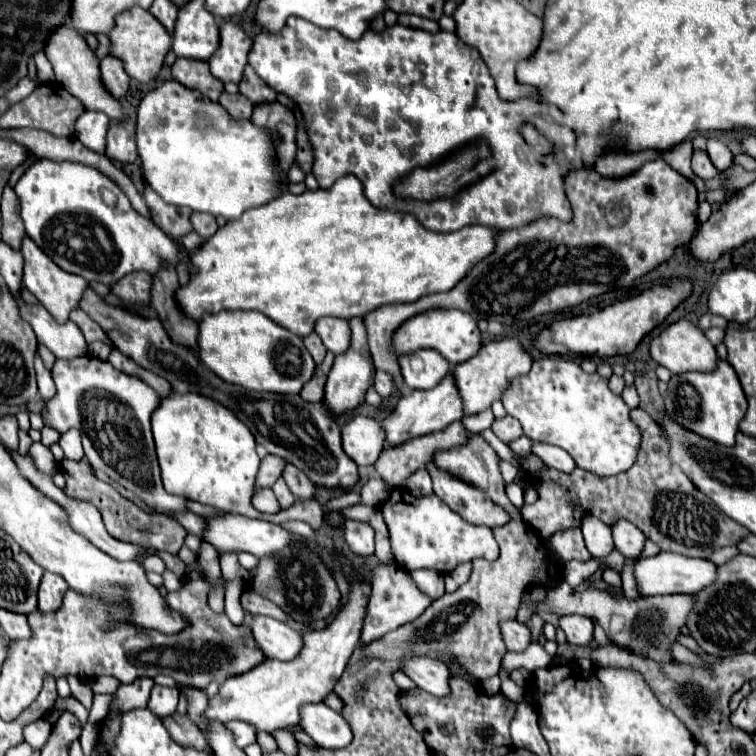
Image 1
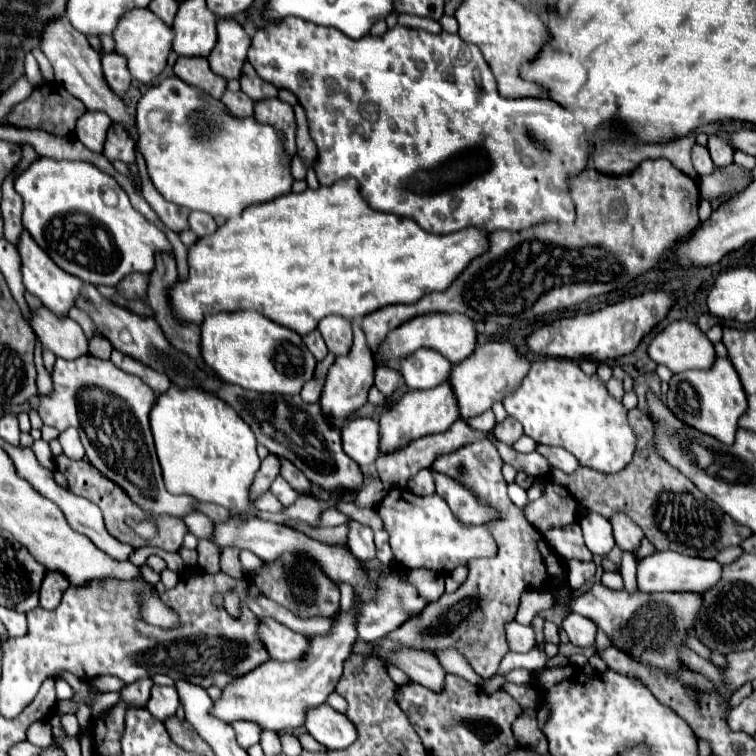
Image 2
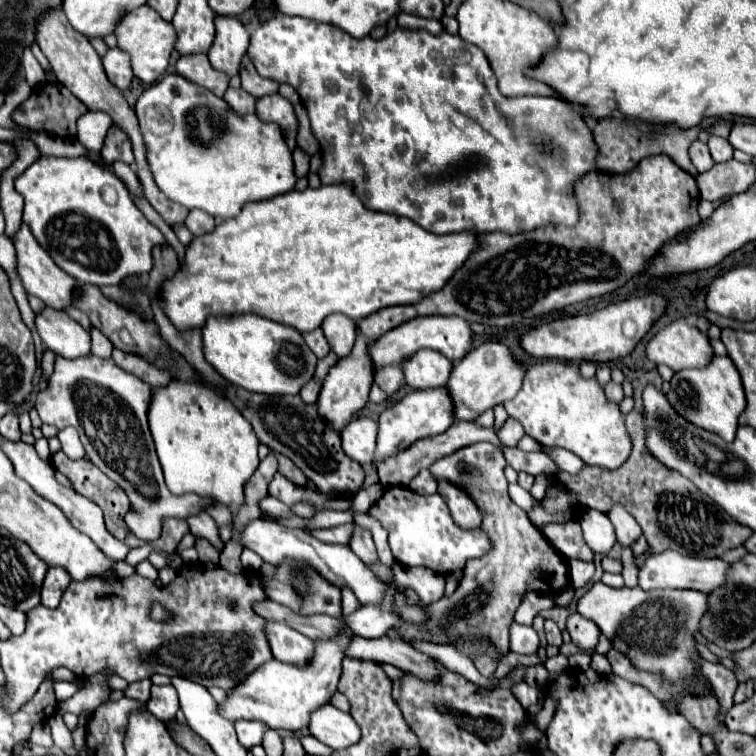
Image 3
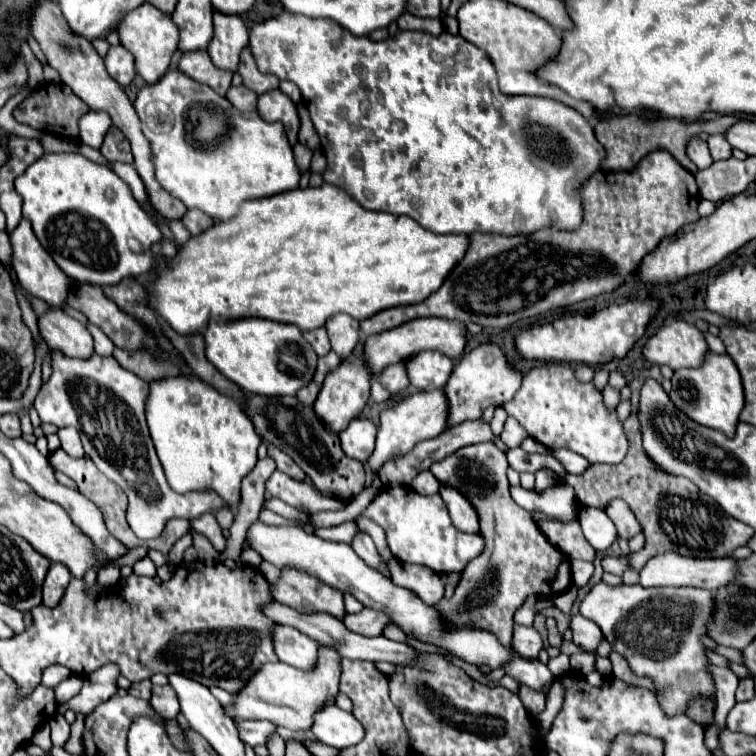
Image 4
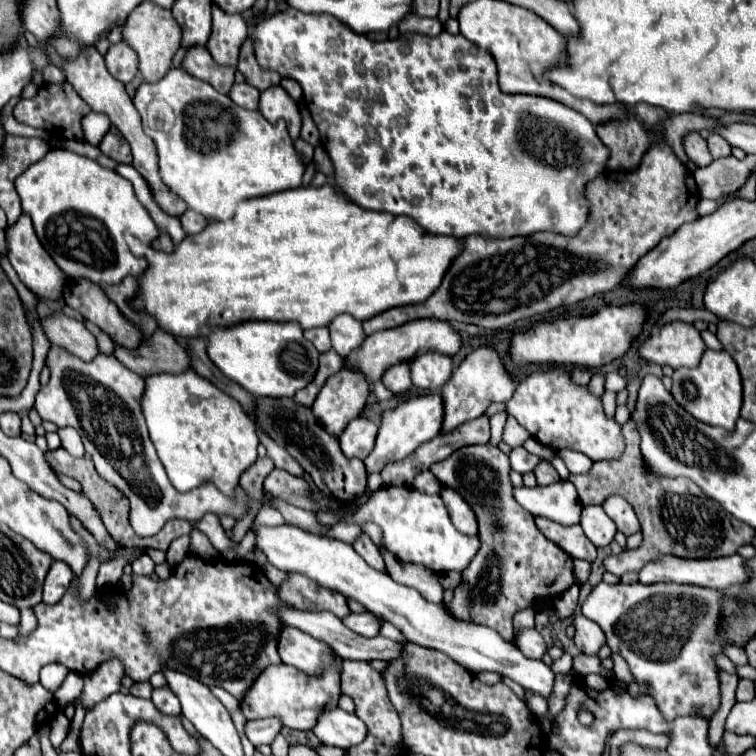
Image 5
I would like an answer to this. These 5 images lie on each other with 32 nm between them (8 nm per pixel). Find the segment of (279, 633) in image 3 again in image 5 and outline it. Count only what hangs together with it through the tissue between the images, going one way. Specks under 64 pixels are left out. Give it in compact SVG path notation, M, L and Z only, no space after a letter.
M292 626L284 628L280 634L280 658L284 664L290 664L310 676L320 676L328 666L338 670L342 668L340 656L328 644Z

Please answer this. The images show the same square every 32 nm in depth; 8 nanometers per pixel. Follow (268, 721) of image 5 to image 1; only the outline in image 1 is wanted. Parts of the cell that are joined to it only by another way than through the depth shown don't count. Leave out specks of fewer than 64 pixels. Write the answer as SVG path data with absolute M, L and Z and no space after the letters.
M226 722L226 728L230 728L234 732L234 740L240 748L246 748L250 744L256 742L256 728L252 724L246 722Z

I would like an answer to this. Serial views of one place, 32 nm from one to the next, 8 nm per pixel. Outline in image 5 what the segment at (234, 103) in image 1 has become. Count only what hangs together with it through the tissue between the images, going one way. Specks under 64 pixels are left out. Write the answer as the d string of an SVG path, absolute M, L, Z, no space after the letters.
M234 84L230 94L228 94L238 106L248 108L248 110L258 110L258 98L260 98L260 90L250 86L250 84Z

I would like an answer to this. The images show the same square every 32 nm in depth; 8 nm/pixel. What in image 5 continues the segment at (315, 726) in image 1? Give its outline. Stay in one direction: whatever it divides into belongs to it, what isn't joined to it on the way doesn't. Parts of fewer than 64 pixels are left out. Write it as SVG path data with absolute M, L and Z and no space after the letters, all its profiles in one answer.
M340 708L324 712L324 716L320 716L312 732L318 736L322 744L340 748L352 748L364 742L368 736L366 724L356 714L348 714Z

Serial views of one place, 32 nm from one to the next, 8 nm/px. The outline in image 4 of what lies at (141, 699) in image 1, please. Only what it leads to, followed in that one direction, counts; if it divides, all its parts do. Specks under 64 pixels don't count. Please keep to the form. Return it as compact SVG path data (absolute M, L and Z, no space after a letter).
M144 680L144 682L134 682L128 690L128 694L136 696L136 698L144 698L144 700L150 700L150 680Z

